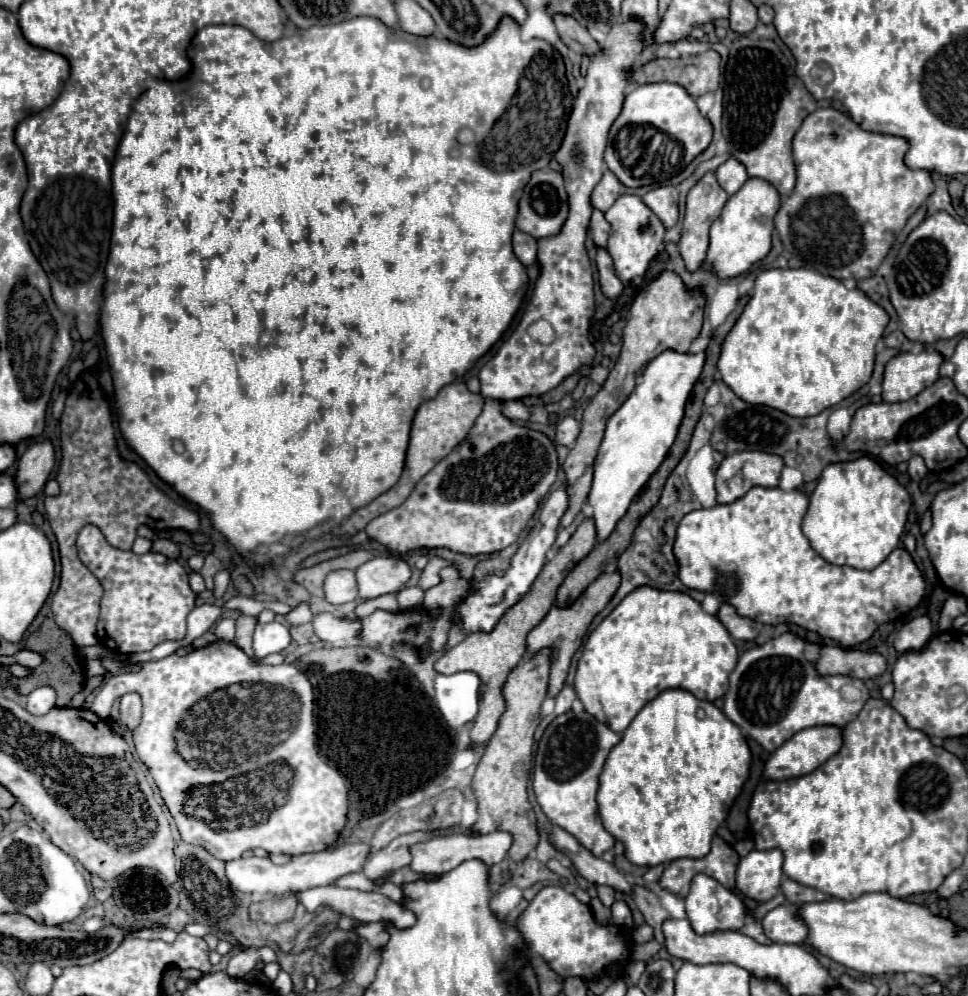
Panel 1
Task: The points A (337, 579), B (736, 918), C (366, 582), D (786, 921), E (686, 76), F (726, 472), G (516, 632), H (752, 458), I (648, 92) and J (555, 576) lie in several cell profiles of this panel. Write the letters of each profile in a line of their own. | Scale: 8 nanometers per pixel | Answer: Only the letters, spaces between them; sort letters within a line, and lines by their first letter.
A
B
C
D
E
F H
G J
I

